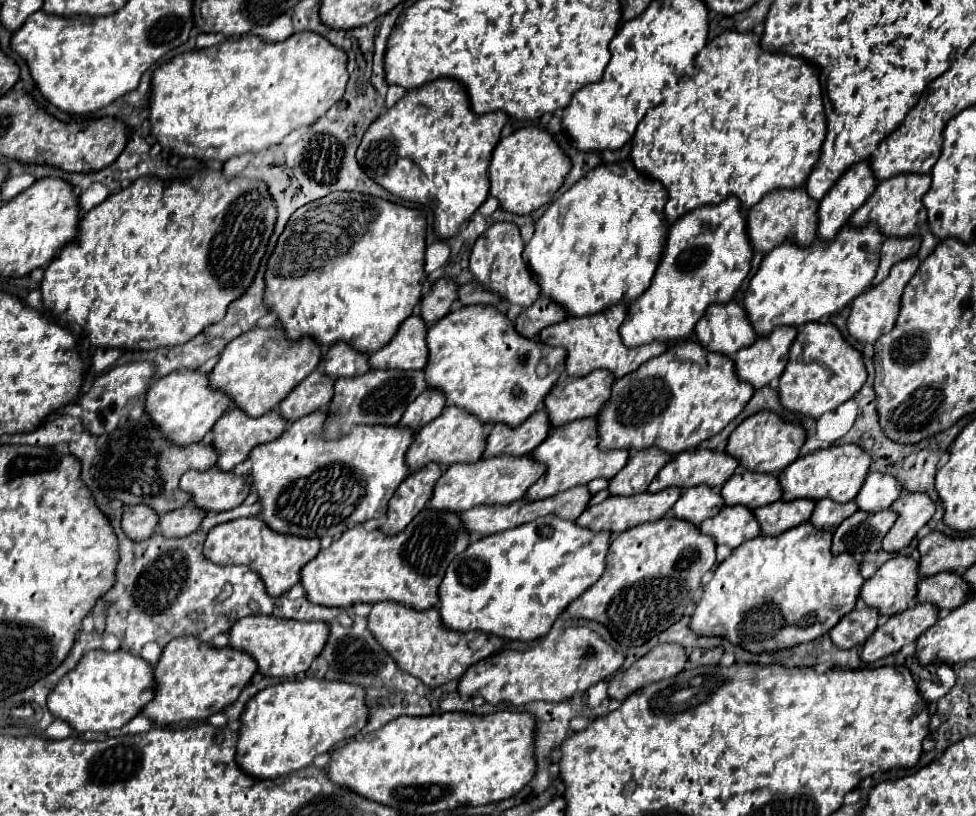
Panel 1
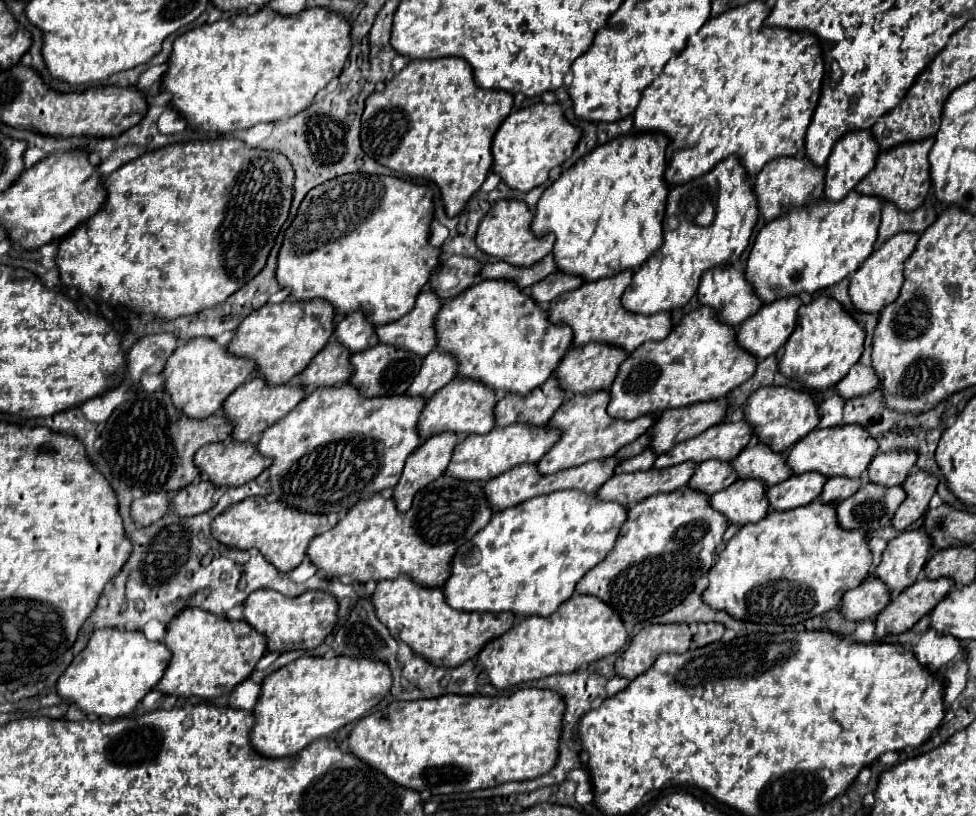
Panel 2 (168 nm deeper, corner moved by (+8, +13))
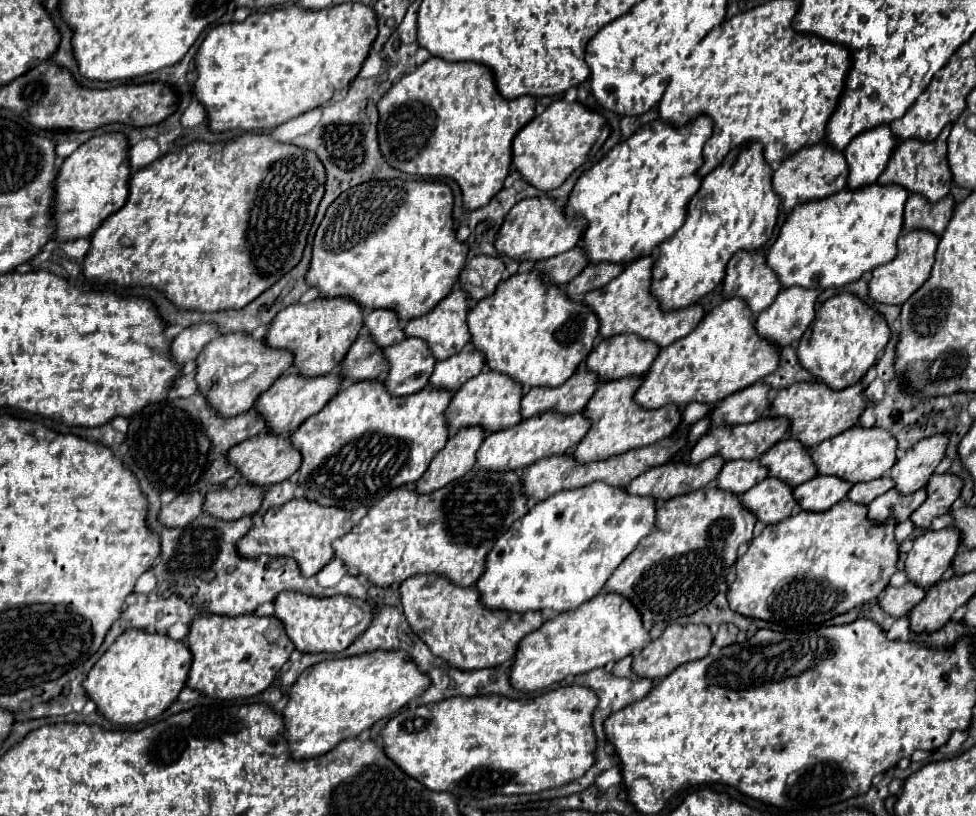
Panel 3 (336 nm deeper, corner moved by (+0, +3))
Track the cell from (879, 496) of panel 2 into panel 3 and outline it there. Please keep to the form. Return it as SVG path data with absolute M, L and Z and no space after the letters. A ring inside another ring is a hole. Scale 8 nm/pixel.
M925 488L917 490L909 496L899 494L897 490L889 490L885 494L881 494L879 498L875 498L869 506L867 506L867 518L873 524L883 524L891 518L895 518L897 522L907 520L919 506L921 502L927 498Z

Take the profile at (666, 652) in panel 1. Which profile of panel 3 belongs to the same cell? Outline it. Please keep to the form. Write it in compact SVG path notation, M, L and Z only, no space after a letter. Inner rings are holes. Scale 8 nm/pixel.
M673 624L673 626L665 628L665 632L657 640L649 642L639 654L635 654L631 668L639 678L657 682L657 680L665 678L667 674L671 674L681 664L705 658L711 642L713 642L713 636L707 626L677 626L677 624Z

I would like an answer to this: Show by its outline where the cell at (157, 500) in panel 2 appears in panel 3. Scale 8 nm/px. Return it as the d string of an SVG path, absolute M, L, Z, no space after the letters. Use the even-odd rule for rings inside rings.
M179 494L173 502L161 506L159 522L167 528L183 528L201 514L203 496L197 494Z

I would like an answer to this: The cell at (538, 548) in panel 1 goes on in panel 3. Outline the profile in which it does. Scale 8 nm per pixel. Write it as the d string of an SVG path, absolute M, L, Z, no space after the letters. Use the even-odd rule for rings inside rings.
M593 482L577 490L565 490L537 502L529 512L513 522L513 526L493 544L485 560L485 572L477 580L479 602L489 610L505 610L525 614L529 610L553 610L557 614L577 610L583 602L597 596L613 570L635 550L655 522L655 500L629 496L623 488Z

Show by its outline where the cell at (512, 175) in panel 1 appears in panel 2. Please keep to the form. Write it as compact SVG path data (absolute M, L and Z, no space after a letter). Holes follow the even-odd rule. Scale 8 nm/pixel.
M531 104L509 114L497 130L493 140L493 170L507 186L519 192L529 192L535 186L541 186L549 178L549 172L555 166L561 166L573 154L579 138L581 128L565 120L561 104Z

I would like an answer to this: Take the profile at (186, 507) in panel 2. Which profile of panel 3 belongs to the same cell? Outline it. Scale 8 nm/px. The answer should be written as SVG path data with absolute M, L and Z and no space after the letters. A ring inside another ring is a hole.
M239 482L233 490L217 488L213 492L207 492L203 512L221 520L237 520L259 510L261 500L263 500L261 488L255 488L253 484L247 482Z

